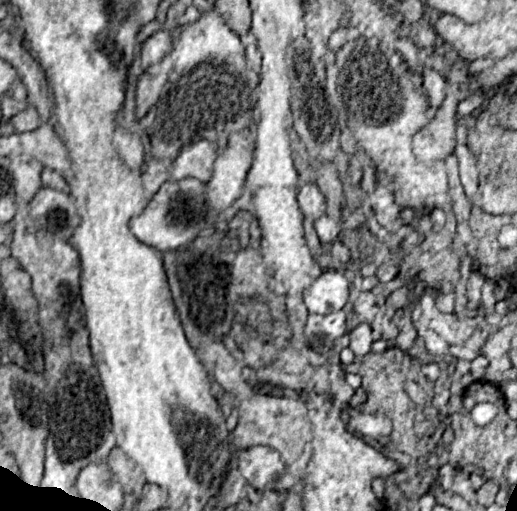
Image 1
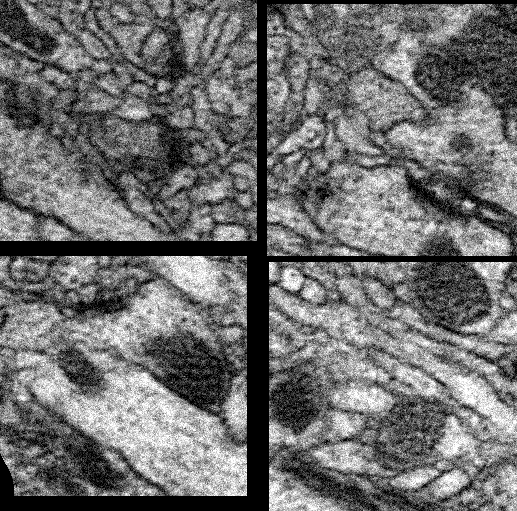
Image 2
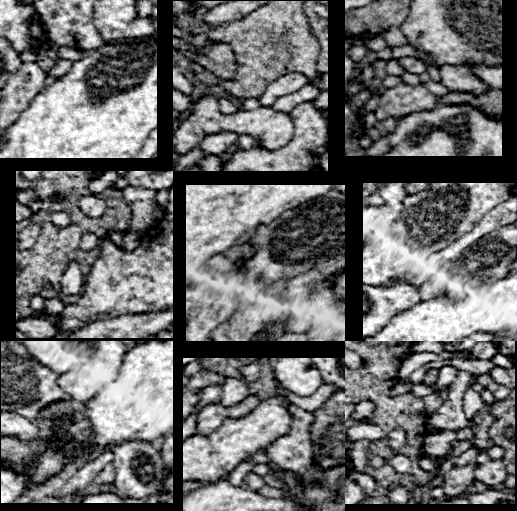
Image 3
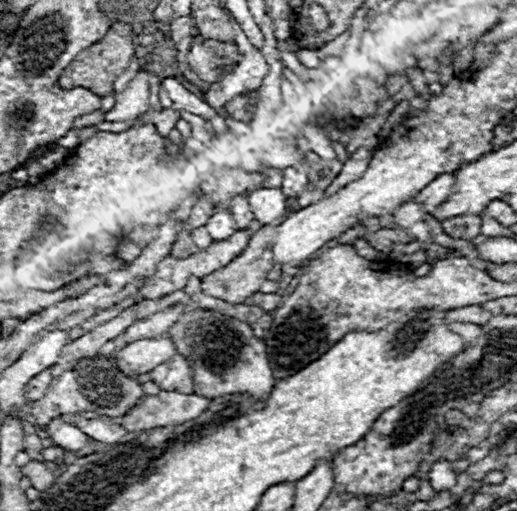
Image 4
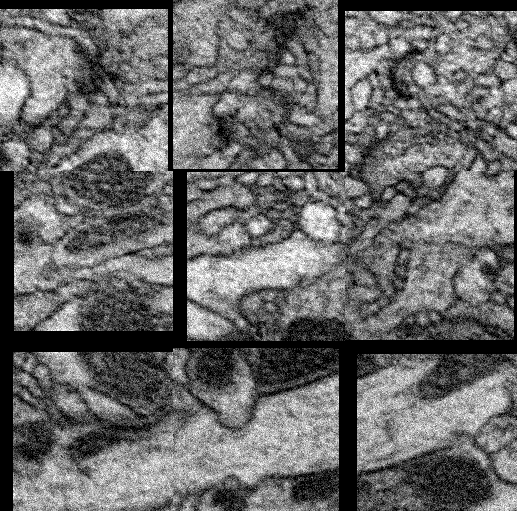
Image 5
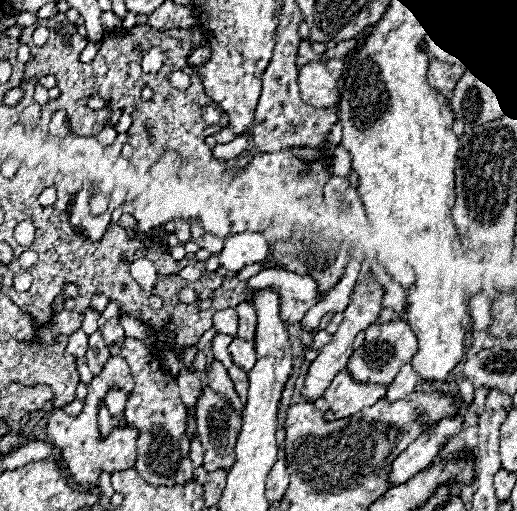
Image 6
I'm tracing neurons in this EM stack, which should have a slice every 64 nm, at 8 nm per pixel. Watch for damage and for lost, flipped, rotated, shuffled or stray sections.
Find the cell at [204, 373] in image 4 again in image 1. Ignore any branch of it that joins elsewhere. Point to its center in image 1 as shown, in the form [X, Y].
[168, 221]

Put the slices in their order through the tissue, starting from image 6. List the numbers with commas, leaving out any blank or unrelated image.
6, 3, 1, 5, 2, 4

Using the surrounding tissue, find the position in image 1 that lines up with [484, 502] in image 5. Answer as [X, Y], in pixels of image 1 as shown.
[57, 456]

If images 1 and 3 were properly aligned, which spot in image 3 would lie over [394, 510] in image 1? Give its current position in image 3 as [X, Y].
[146, 224]

